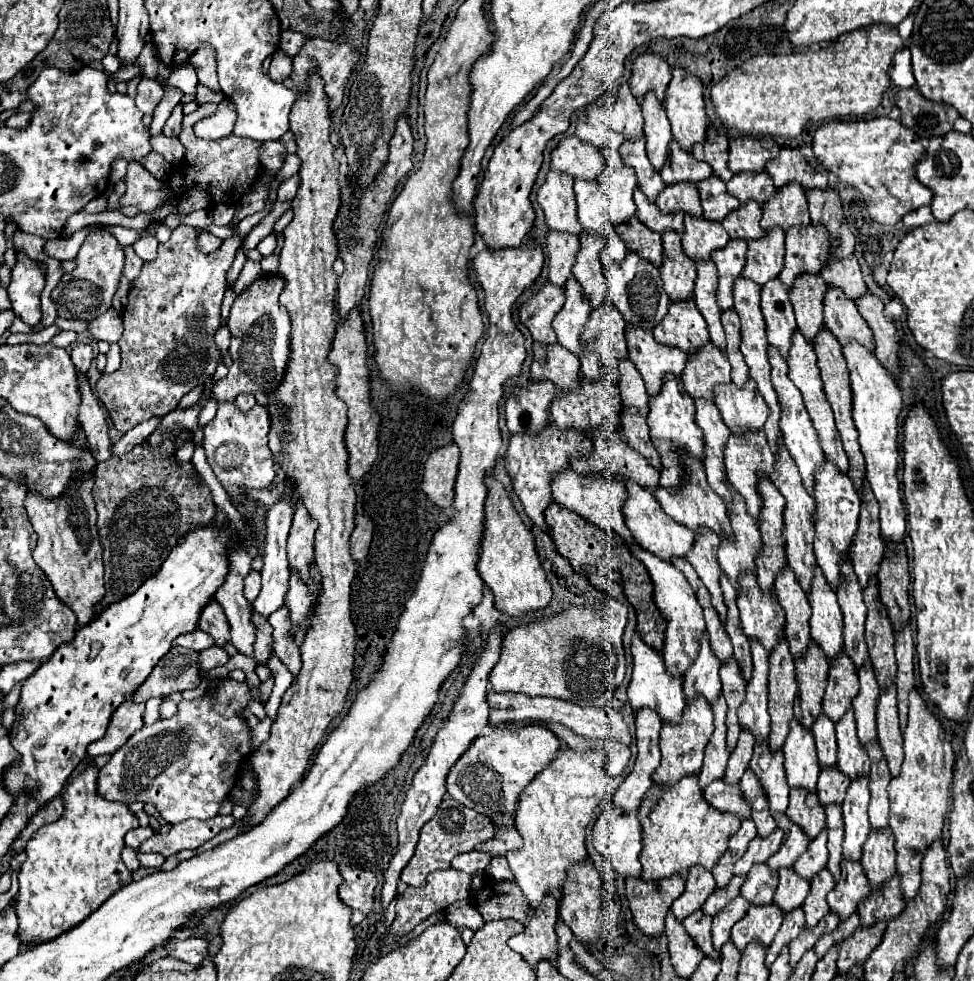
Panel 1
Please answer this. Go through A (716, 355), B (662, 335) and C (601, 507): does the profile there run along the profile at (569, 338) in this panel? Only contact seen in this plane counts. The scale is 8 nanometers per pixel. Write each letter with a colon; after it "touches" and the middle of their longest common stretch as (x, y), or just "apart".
A: apart
B: apart
C: apart

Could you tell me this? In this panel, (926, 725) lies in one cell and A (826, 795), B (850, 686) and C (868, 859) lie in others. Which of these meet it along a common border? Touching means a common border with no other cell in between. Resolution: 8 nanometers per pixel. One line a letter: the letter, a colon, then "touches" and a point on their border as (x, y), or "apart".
A: apart
B: apart
C: touches (894, 847)

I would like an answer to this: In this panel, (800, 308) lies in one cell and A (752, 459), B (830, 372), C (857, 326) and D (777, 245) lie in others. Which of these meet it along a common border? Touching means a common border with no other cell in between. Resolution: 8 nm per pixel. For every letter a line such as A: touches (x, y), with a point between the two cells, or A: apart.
A: apart
B: touches (816, 334)
C: touches (822, 306)
D: apart

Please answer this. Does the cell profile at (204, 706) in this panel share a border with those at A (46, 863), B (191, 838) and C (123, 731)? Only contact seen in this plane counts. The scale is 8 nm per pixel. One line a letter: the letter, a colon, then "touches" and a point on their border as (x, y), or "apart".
A: touches (103, 797)
B: touches (195, 818)
C: touches (127, 739)

